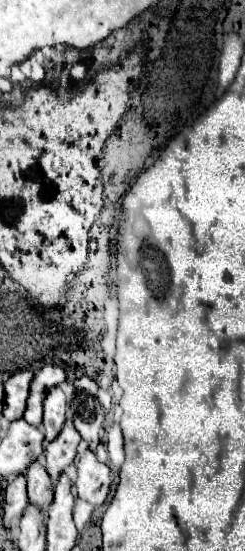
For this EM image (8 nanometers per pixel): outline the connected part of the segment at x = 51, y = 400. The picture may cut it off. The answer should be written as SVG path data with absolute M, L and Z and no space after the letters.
M61 387L49 389L45 401L43 401L43 427L45 427L45 441L53 441L65 423L65 407L67 399Z

